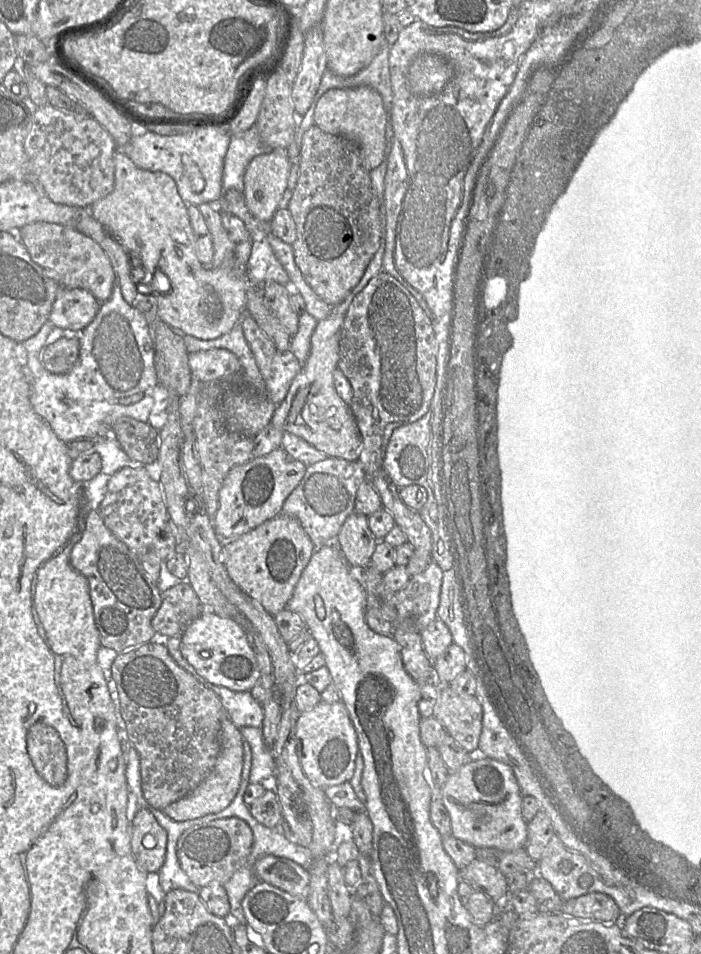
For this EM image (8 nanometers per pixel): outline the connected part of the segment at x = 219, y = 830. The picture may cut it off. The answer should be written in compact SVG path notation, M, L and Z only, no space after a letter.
M229 817L184 831L177 843L177 857L183 871L199 888L211 882L224 885L246 863L252 846L253 833L248 824L237 817Z

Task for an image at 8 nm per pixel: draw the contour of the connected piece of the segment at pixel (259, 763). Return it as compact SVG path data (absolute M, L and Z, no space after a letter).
M243 727L239 730L243 739L249 743L252 752L249 782L257 784L275 775L273 750L265 745L261 728Z

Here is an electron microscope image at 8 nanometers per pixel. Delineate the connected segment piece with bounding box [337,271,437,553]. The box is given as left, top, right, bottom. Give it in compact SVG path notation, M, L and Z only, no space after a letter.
M381 271L358 293L345 314L340 331L337 367L349 381L353 396L349 406L361 436L358 462L372 486L378 492L382 507L391 513L395 524L406 535L416 551L432 551L431 532L420 511L409 508L400 498L399 489L386 473L383 462L390 437L395 429L413 423L428 411L436 381L437 343L430 319L414 297L394 277Z

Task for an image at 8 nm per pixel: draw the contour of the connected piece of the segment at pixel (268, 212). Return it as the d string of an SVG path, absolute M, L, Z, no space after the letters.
M271 149L250 161L244 175L245 201L256 219L272 220L283 204L289 173L287 149Z

